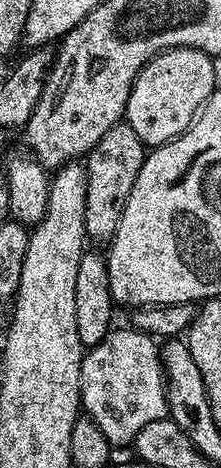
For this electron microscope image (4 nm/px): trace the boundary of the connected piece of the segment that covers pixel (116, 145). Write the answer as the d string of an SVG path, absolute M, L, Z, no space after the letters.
M127 122L116 123L93 146L84 164L87 173L87 205L85 206L85 234L97 245L108 244L121 220L123 209L127 205L127 197L131 193L131 185L135 185L135 177L139 177L139 169L143 165L147 148L135 129Z

